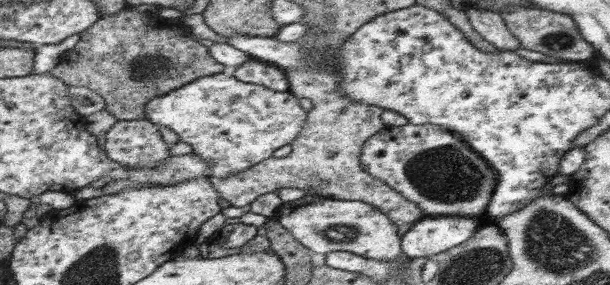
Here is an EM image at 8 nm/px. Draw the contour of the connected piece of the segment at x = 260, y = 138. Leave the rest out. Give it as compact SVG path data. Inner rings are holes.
M232 71L205 76L170 94L158 96L148 104L146 113L157 125L178 132L182 141L191 144L198 156L206 158L211 165L208 173L211 178L230 178L269 160L276 155L277 150L296 142L309 120L309 111L302 107L300 97L291 90L278 92L261 84L238 80Z

